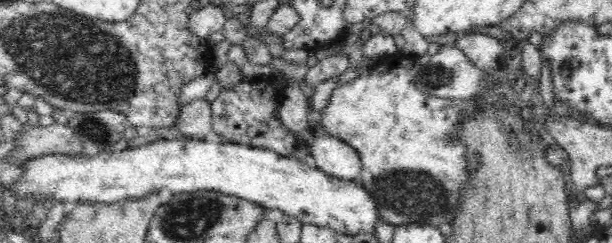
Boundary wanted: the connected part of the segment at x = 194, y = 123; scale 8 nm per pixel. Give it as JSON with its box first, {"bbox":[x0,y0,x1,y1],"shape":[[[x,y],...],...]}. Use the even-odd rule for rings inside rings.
{"bbox":[176,99,212,140],"shape":[[[194,99],[180,110],[176,132],[188,138],[204,140],[212,130],[212,104],[205,99]]]}

